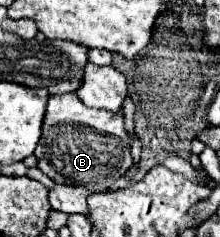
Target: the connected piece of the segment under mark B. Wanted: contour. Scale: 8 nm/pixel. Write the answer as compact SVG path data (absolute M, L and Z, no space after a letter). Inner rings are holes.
M56 94L48 98L42 124L42 142L36 146L38 168L58 184L84 186L90 192L106 190L130 166L130 136L124 130L124 116L94 110L82 104L76 94Z

